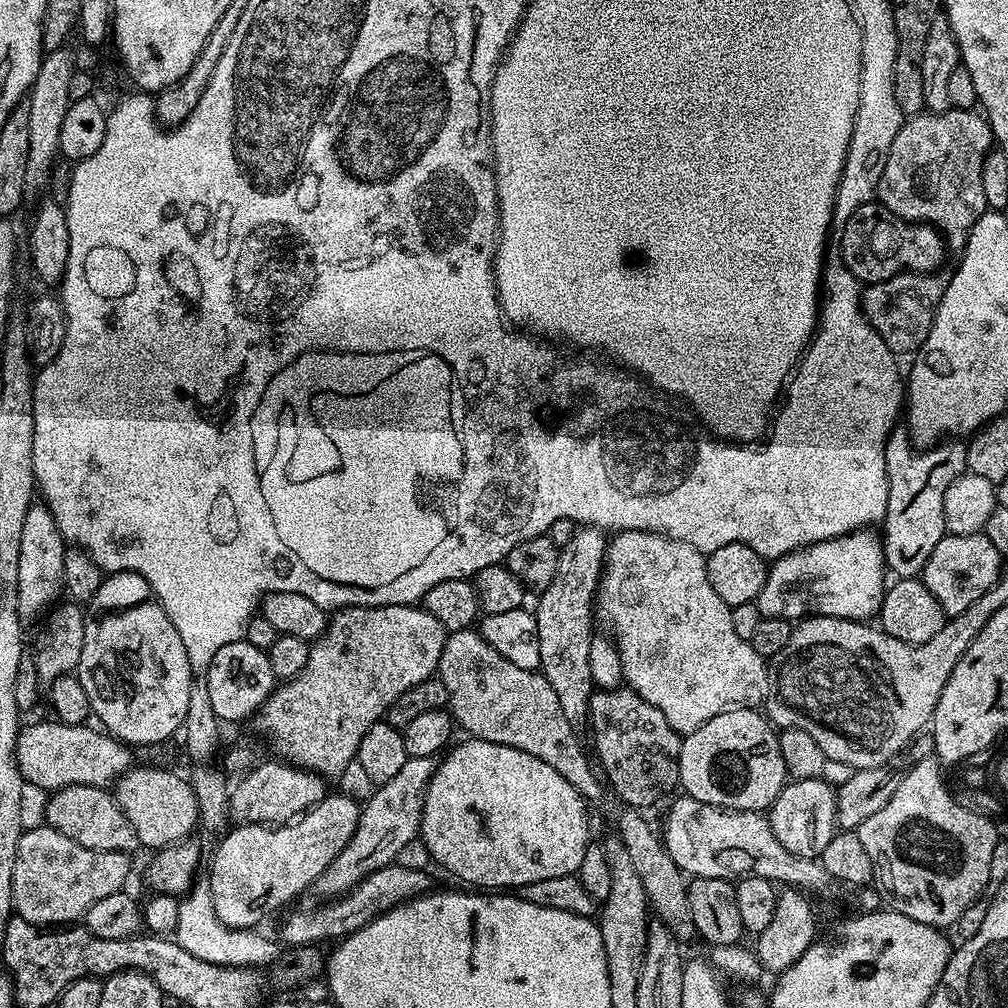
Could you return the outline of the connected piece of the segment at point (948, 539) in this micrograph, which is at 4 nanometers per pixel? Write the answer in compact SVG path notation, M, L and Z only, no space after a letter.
M975 532L965 536L949 536L945 534L942 542L934 546L934 554L926 562L922 573L922 579L926 590L938 598L945 617L951 618L962 614L966 606L978 602L990 586L994 586L996 579L1000 577L1002 557L994 545L983 534Z

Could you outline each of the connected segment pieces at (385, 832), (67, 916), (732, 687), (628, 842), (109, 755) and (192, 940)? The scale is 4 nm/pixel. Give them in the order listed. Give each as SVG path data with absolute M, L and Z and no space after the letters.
M409 756L406 766L402 766L402 770L398 770L398 774L394 774L394 778L390 778L390 782L379 785L375 789L376 793L368 801L363 801L358 826L354 830L354 838L350 838L350 842L346 842L342 854L338 854L338 858L334 858L334 862L330 862L330 866L326 866L326 870L322 870L322 874L316 879L314 888L315 891L318 890L324 895L321 897L335 898L344 895L355 884L362 882L366 878L366 874L372 874L374 870L393 863L398 850L402 850L402 846L406 846L406 842L417 839L424 805L424 792L428 789L428 783L433 772L436 771L436 765L437 761L431 756L426 758Z
M41 826L21 831L14 858L14 874L12 875L12 907L15 915L26 922L37 926L68 926L79 921L84 911L98 898L106 898L106 894L114 894L125 887L128 880L128 871L132 864L127 852L99 852L86 850L86 846L78 846L74 838L66 838L58 830Z
M626 530L625 532L617 531L613 536L616 537L613 540L611 537L604 549L604 568L600 573L600 584L595 603L598 605L599 611L601 608L604 611L605 618L612 623L610 632L615 639L616 649L622 660L623 683L634 689L642 698L646 698L646 702L650 702L650 706L662 710L666 722L670 722L670 726L674 726L674 730L681 734L698 730L706 722L710 722L710 718L714 718L718 714L726 714L735 708L755 709L757 706L763 705L764 697L768 695L768 664L765 657L760 656L758 650L754 650L751 640L738 638L738 634L734 630L732 609L726 602L722 602L722 598L718 598L714 586L710 586L710 578L706 574L705 553L698 551L694 546L690 546L690 542L671 540L668 536L659 532Z
M625 807L624 813L616 820L615 835L626 846L626 854L630 854L630 862L634 862L634 870L638 878L642 878L642 890L648 895L648 907L655 917L672 931L673 936L681 942L696 940L698 933L690 914L690 898L688 897L689 881L680 867L670 858L664 849L663 839L652 829L643 811Z
M47 718L41 724L25 723L16 735L16 765L20 777L36 788L55 790L66 786L98 786L103 788L120 779L120 776L133 767L133 749L99 727L92 728L88 724L61 724L55 718Z
M206 878L197 879L180 899L178 922L174 938L184 950L195 957L216 965L238 965L240 967L265 967L271 965L279 955L279 947L258 930L226 927L214 911L214 900L210 895L210 884Z

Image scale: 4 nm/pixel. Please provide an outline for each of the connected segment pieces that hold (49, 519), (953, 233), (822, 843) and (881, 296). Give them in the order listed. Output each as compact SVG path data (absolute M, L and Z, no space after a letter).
M34 502L22 522L21 541L18 546L18 614L21 627L33 626L43 617L44 611L63 591L66 541L54 522L53 515L42 502Z
M951 107L946 112L905 119L898 134L894 134L890 154L886 154L886 170L882 170L876 200L899 216L907 217L912 214L908 212L916 212L917 221L933 225L944 233L951 251L953 248L956 254L963 253L969 230L988 208L986 194L982 194L982 162L993 148L994 137L988 117L971 108Z
M824 779L792 780L785 783L778 798L767 809L766 815L770 822L770 830L774 830L774 838L790 850L790 854L801 856L807 860L820 857L822 850L826 850L830 838L836 835L836 788L827 784Z
M903 272L889 280L883 280L877 284L867 285L863 289L860 298L860 311L870 322L878 334L882 334L882 342L890 346L897 357L915 354L926 342L926 334L930 334L932 316L940 304L944 293L943 287L936 288L935 275L926 272Z

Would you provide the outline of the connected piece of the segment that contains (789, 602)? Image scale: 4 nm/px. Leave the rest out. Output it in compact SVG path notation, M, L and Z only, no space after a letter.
M872 530L851 532L826 542L811 544L799 548L771 561L768 577L754 603L760 608L761 617L769 620L787 620L799 622L810 616L833 616L843 620L868 622L879 613L886 591L886 565L884 563L884 546L879 535Z

